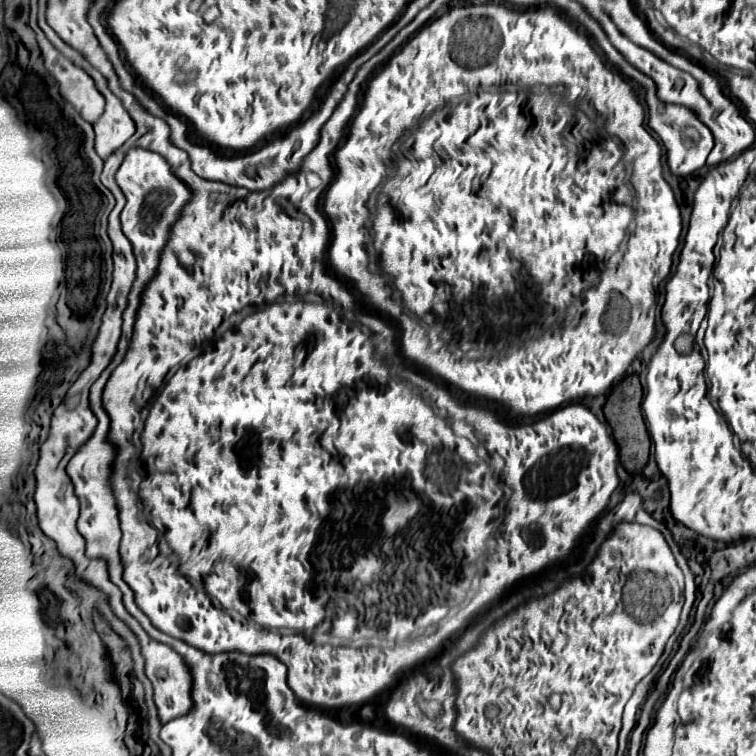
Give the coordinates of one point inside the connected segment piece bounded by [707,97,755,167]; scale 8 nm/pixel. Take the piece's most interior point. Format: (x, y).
(733, 134)

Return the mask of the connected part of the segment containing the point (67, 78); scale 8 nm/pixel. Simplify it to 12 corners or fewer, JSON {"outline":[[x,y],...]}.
{"outline":[[37,31],[47,71],[61,95],[89,123],[105,97],[95,81]]}

